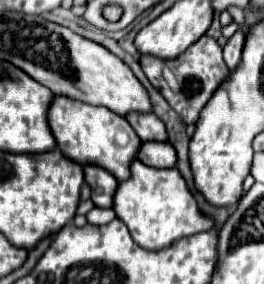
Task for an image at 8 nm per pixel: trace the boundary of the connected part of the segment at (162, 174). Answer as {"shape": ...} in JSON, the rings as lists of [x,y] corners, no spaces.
{"shape":[[[134,161],[130,169],[132,177],[120,183],[114,195],[114,211],[116,217],[128,225],[132,239],[140,247],[148,251],[160,251],[180,237],[190,237],[206,229],[214,229],[214,217],[200,211],[198,201],[194,199],[186,179],[178,169],[154,169],[142,161]]]}

